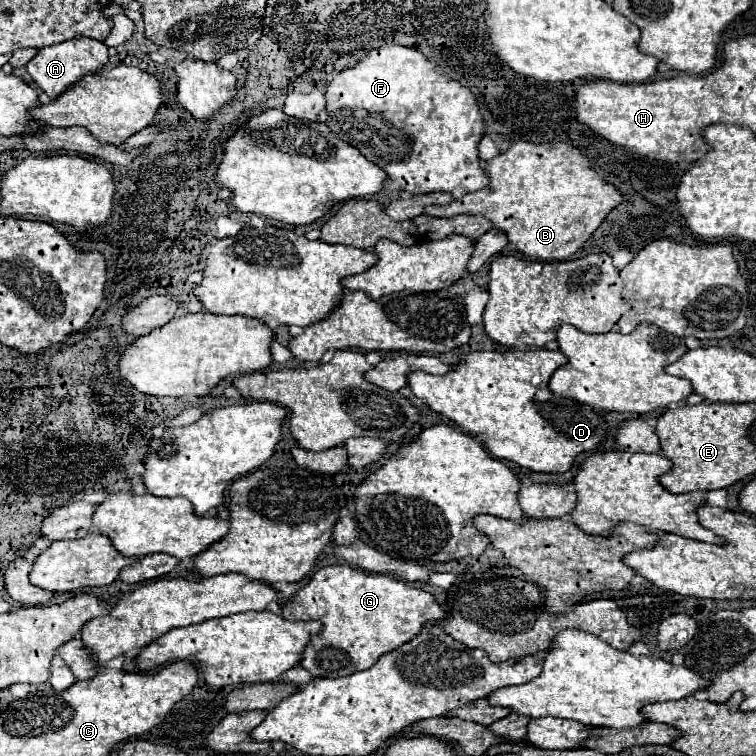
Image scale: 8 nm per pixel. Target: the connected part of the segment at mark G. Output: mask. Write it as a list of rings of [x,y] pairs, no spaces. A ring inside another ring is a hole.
[[[324,566],[314,572],[308,586],[304,586],[300,592],[294,594],[292,602],[282,606],[282,616],[286,620],[320,620],[324,624],[322,632],[308,642],[300,666],[322,678],[324,676],[340,678],[340,676],[350,676],[358,670],[372,668],[382,654],[392,652],[402,644],[410,642],[416,634],[420,634],[424,624],[442,620],[446,612],[440,608],[440,604],[434,600],[432,594],[414,588],[410,584],[404,584],[392,576],[368,574],[350,566]]]

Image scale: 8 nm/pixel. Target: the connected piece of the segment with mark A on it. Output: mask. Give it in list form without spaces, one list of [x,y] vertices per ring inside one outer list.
[[[74,38],[64,44],[42,48],[26,66],[32,80],[48,94],[50,100],[64,94],[68,88],[78,84],[86,74],[96,74],[108,62],[108,48],[100,40],[94,38]]]

